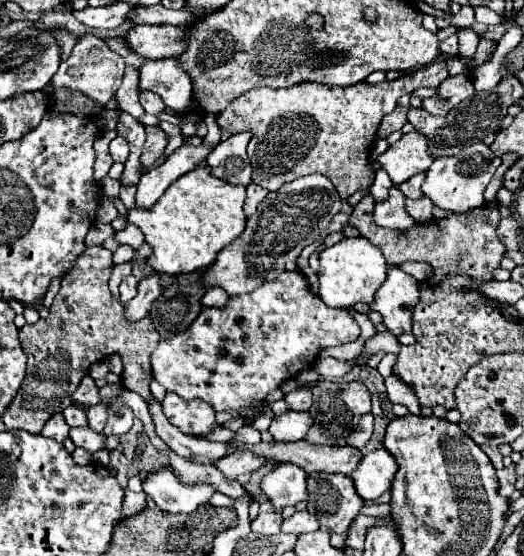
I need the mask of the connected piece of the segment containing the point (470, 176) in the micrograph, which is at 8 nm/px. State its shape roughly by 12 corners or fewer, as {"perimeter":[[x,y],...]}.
{"perimeter":[[484,143],[438,157],[422,193],[444,211],[484,205],[500,157]]}

